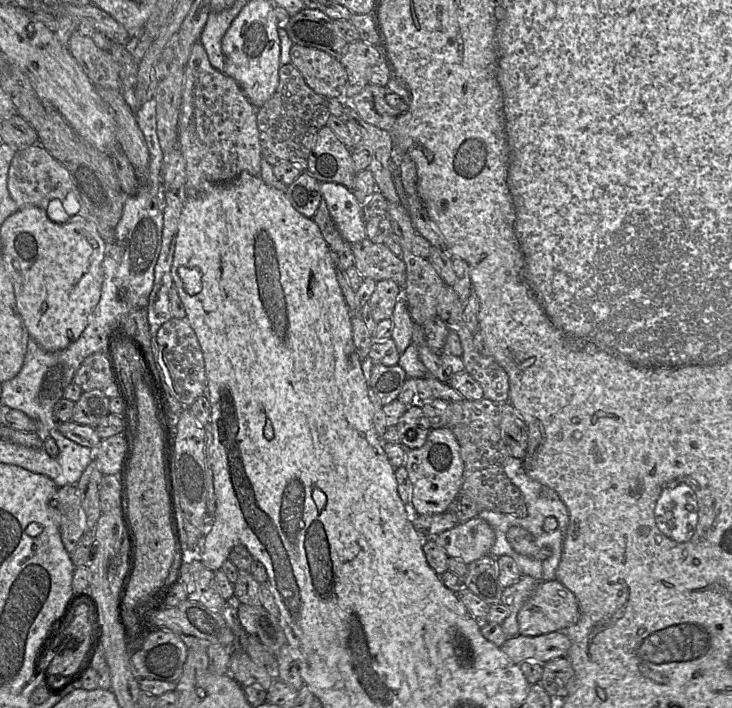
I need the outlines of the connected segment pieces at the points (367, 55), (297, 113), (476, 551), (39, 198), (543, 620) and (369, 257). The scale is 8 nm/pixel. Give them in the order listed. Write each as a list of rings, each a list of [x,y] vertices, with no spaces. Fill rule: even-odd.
[[[359,40],[348,43],[340,62],[348,76],[345,98],[353,98],[369,83],[371,69],[384,61],[377,47]]]
[[[293,64],[281,65],[278,87],[270,100],[257,110],[262,158],[272,166],[290,162],[306,171],[318,131],[330,116],[325,97],[315,93]]]
[[[475,517],[455,525],[432,539],[445,551],[448,557],[460,559],[465,564],[470,564],[483,556],[489,555],[495,541],[495,533],[486,521]]]
[[[40,144],[31,145],[17,150],[13,157],[8,171],[8,191],[11,198],[15,201],[18,209],[26,206],[36,206],[46,210],[50,214],[52,210],[59,208],[57,205],[48,205],[53,200],[60,202],[69,193],[74,193],[76,198],[80,198],[69,172]]]
[[[557,580],[538,581],[518,612],[519,635],[535,637],[565,630],[580,617],[575,595]]]
[[[369,239],[351,245],[354,266],[363,278],[380,281],[391,279],[404,287],[406,282],[406,265],[394,255],[385,244],[375,244]]]

